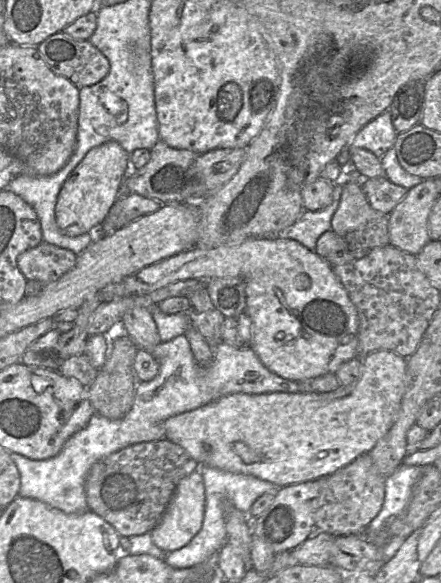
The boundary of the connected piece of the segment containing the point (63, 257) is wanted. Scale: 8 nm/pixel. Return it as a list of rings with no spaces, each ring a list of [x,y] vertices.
[[[42,241],[20,254],[17,265],[27,280],[49,284],[68,272],[76,261],[72,251]]]

